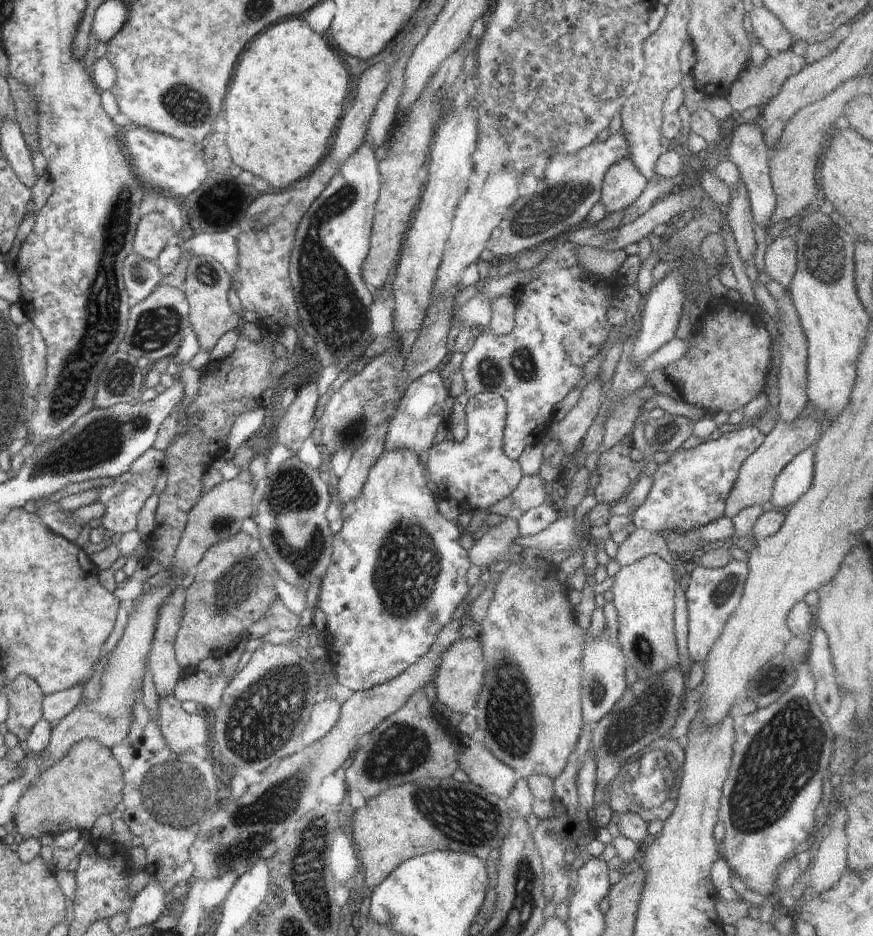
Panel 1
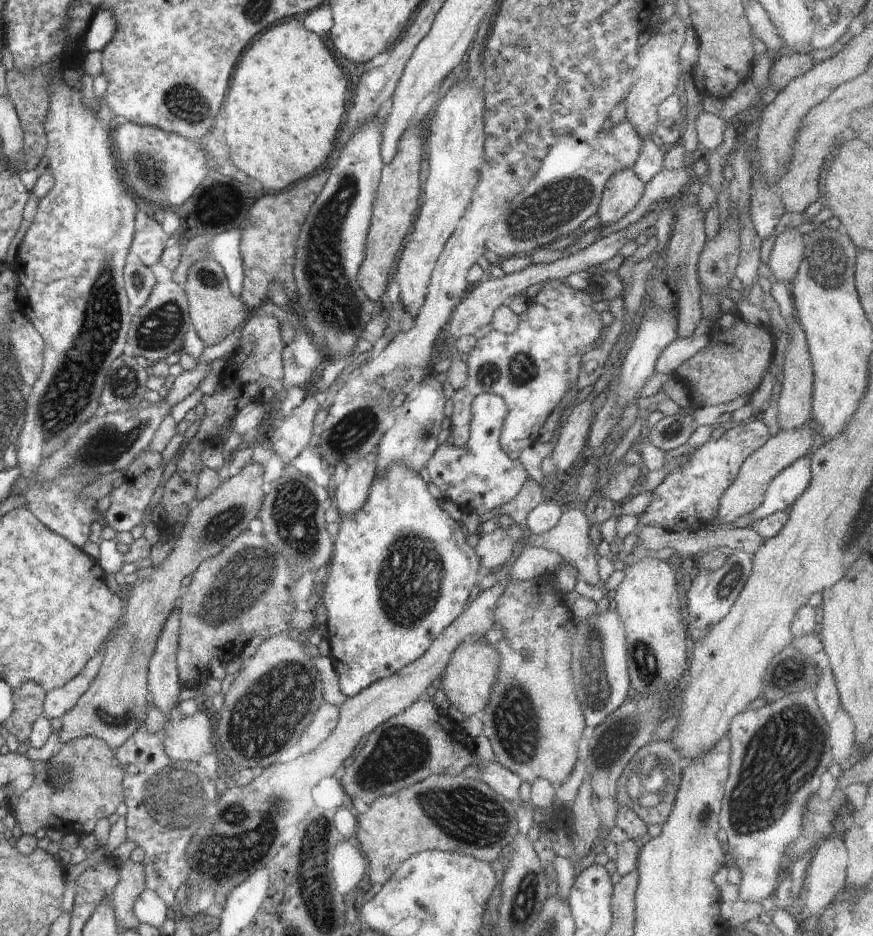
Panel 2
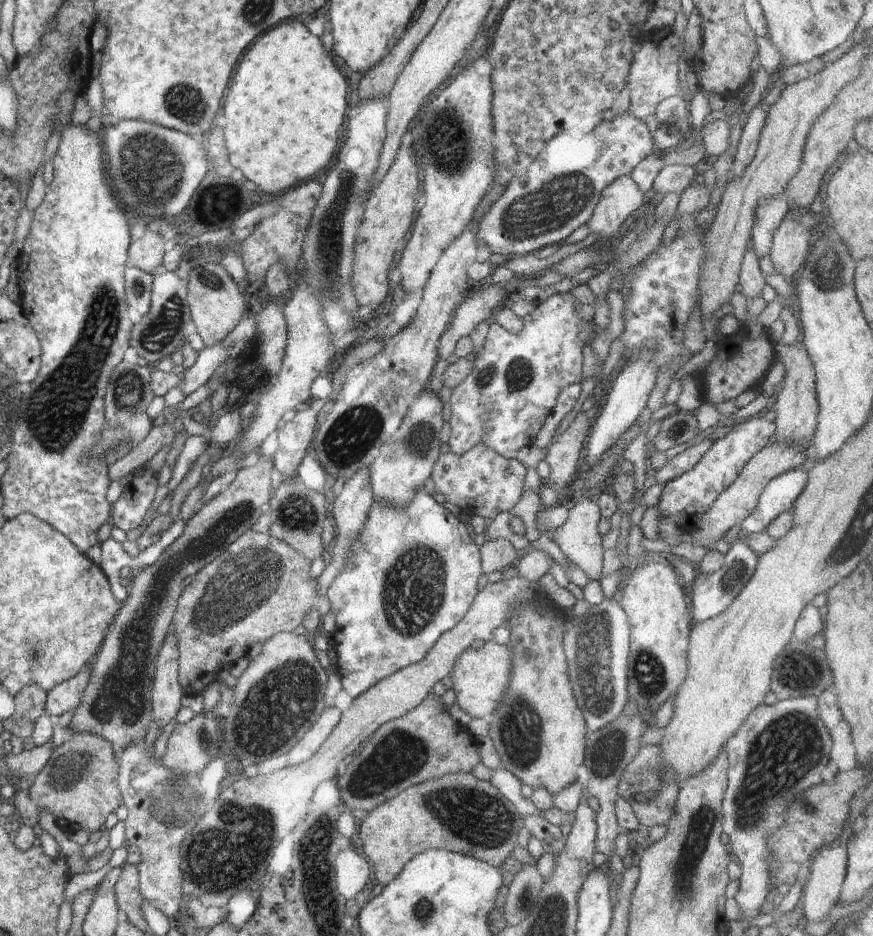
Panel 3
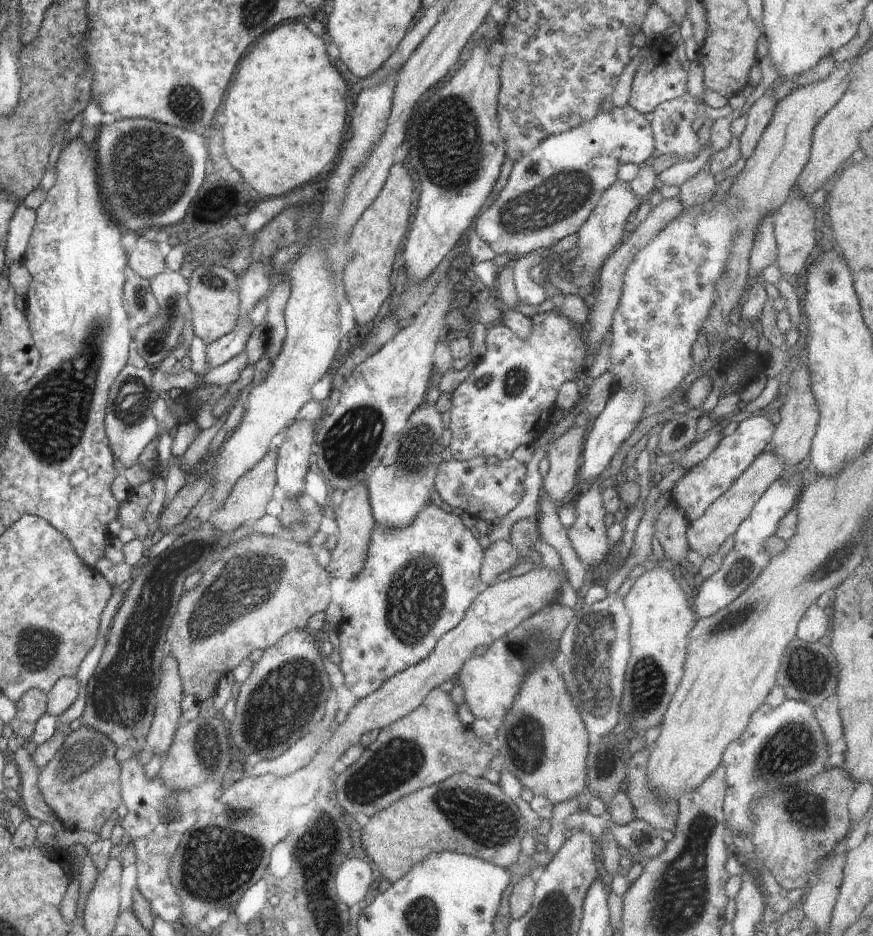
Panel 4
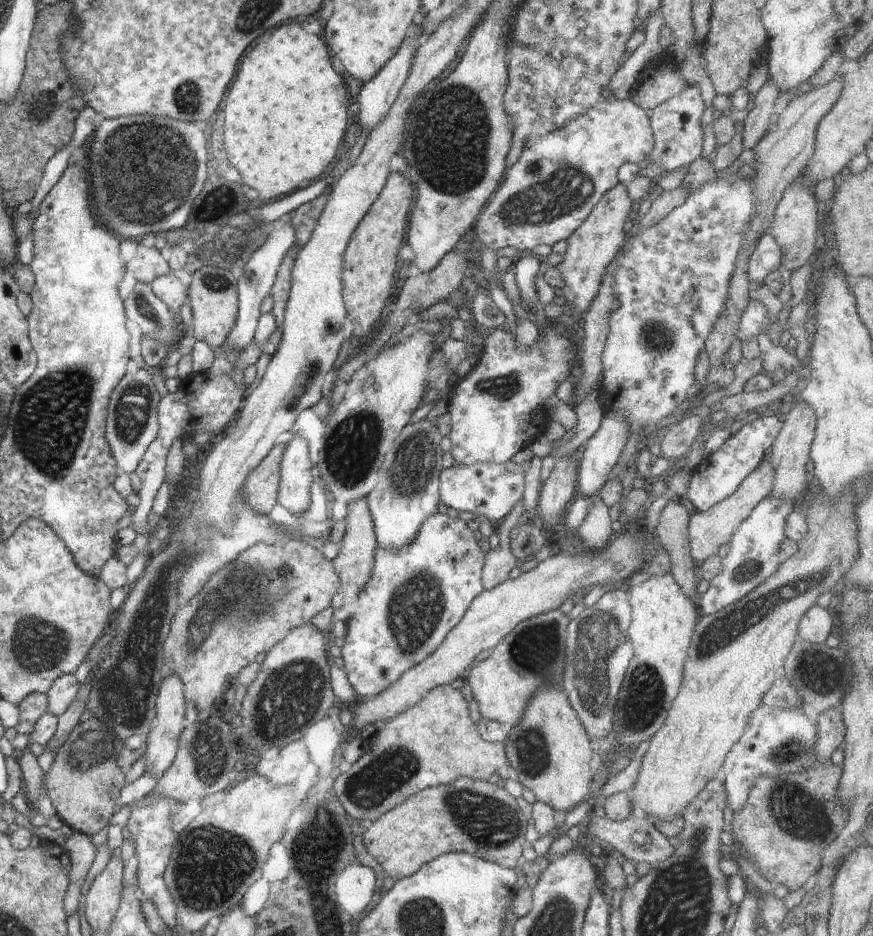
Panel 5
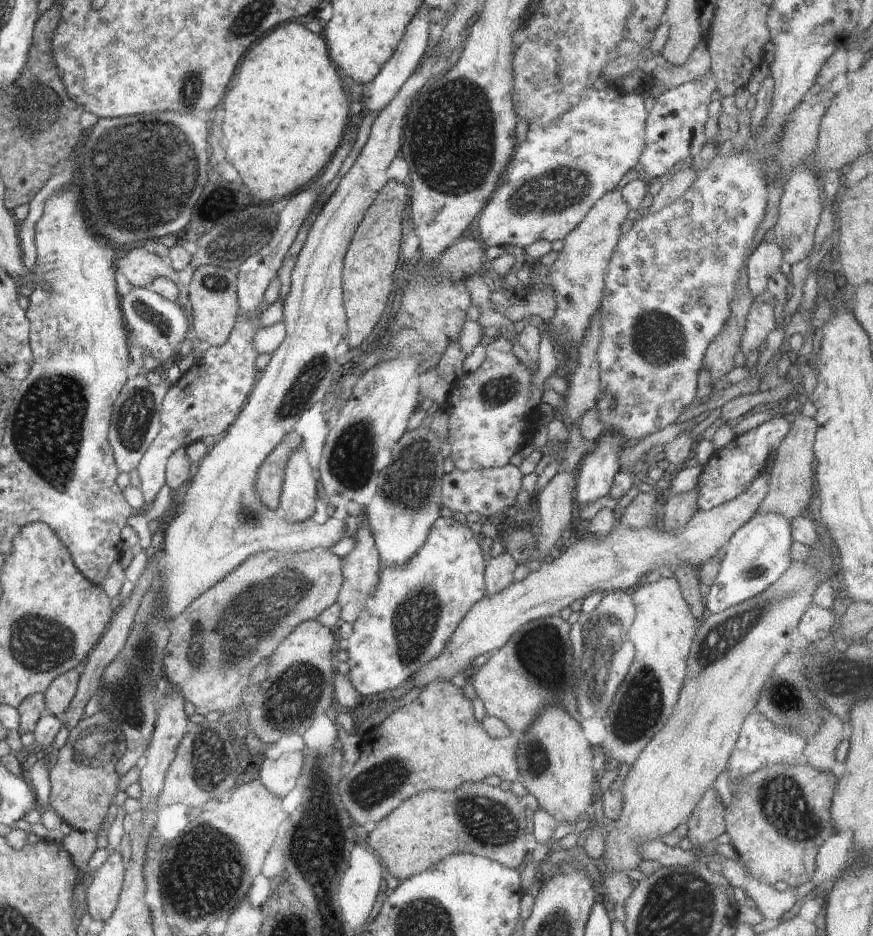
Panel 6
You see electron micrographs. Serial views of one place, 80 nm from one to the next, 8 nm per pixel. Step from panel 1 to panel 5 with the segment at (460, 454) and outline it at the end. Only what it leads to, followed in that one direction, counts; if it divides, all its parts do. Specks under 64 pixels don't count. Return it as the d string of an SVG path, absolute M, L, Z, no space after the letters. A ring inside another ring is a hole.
M512 460L504 464L493 462L475 462L468 466L454 464L447 469L442 469L439 474L439 495L440 500L448 507L458 512L472 512L478 520L489 519L494 524L499 523L520 500L523 500L525 491L525 468Z

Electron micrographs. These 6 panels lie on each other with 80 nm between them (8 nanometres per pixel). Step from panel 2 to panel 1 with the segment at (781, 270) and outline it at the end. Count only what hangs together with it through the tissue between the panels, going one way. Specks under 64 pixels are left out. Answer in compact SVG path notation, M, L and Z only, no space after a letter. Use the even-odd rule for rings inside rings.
M778 237L766 249L764 259L765 272L771 280L788 290L797 269L797 246L794 238Z

